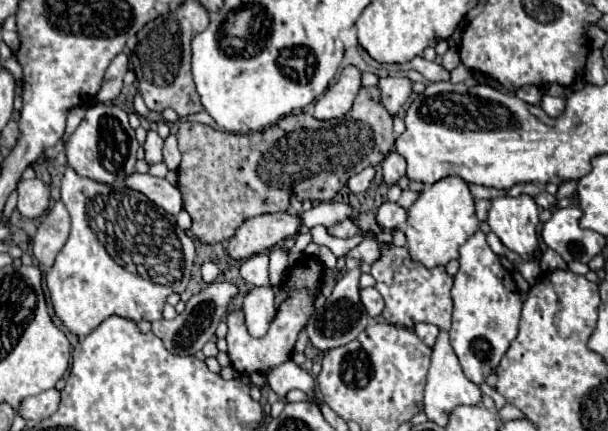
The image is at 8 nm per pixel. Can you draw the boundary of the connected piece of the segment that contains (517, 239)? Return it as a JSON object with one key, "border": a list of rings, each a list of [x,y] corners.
{"border":[[[506,195],[492,199],[488,225],[504,243],[504,247],[516,251],[518,255],[530,255],[538,247],[538,207],[530,195]]]}

